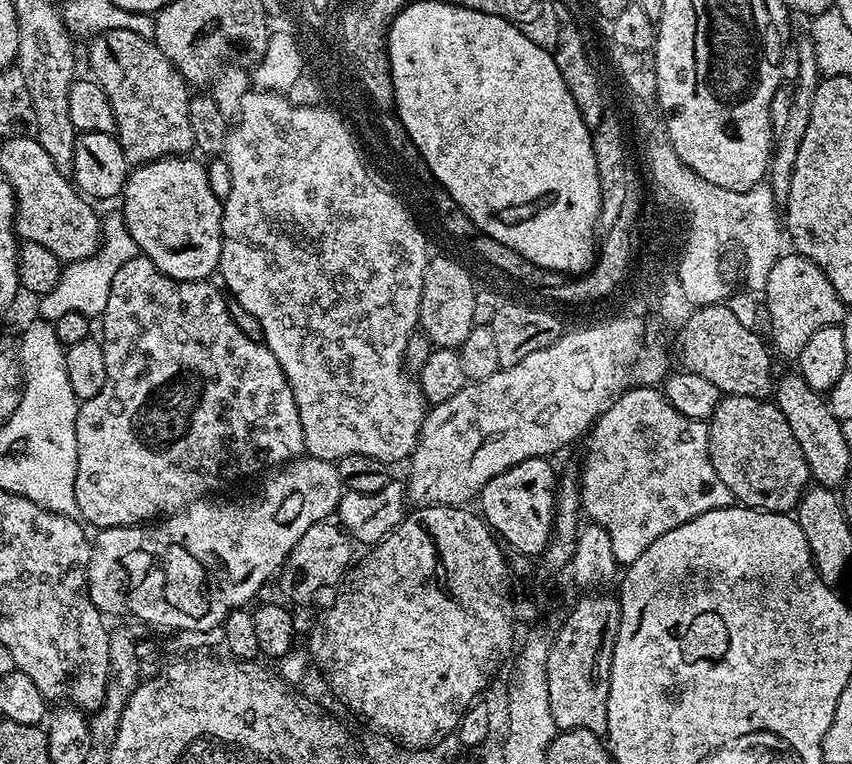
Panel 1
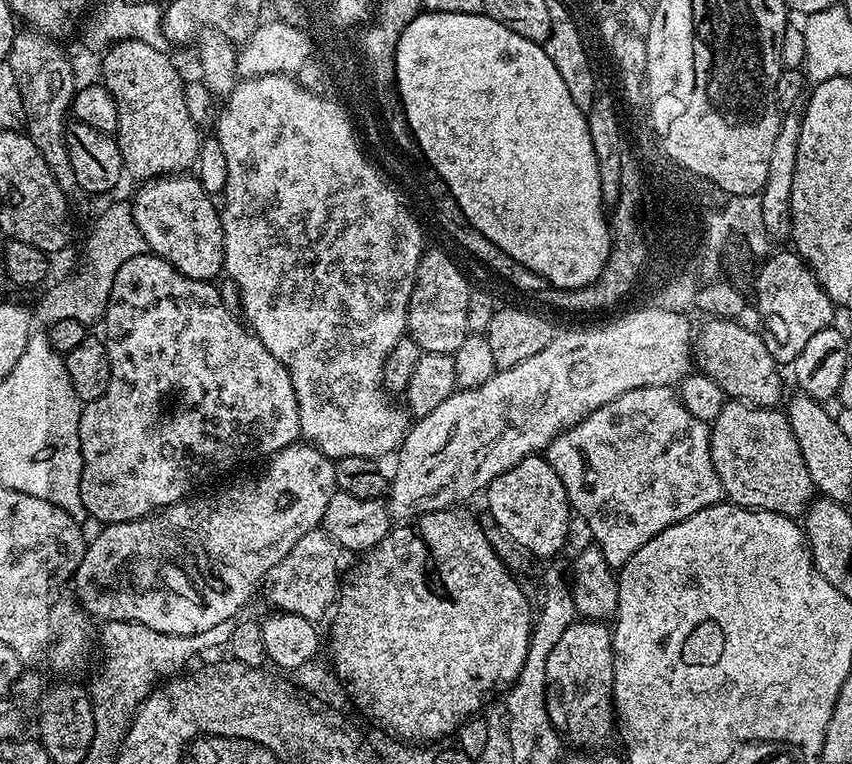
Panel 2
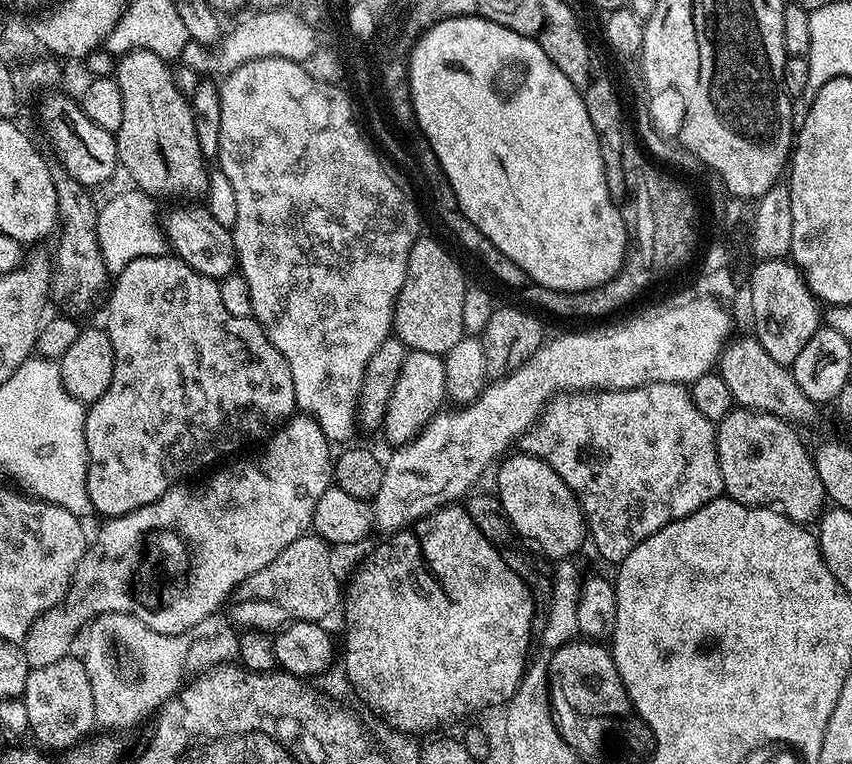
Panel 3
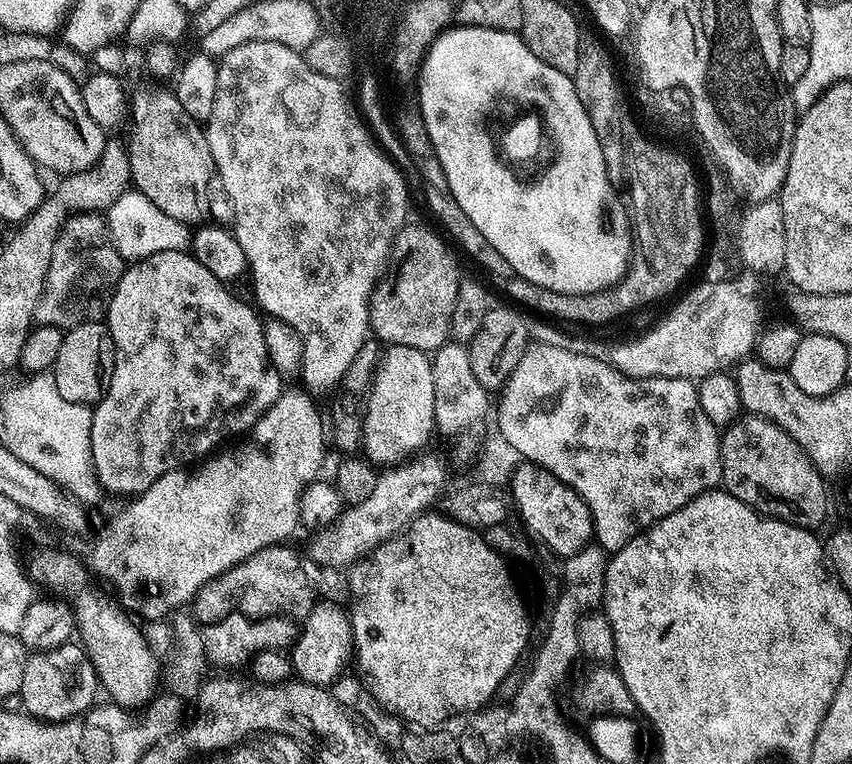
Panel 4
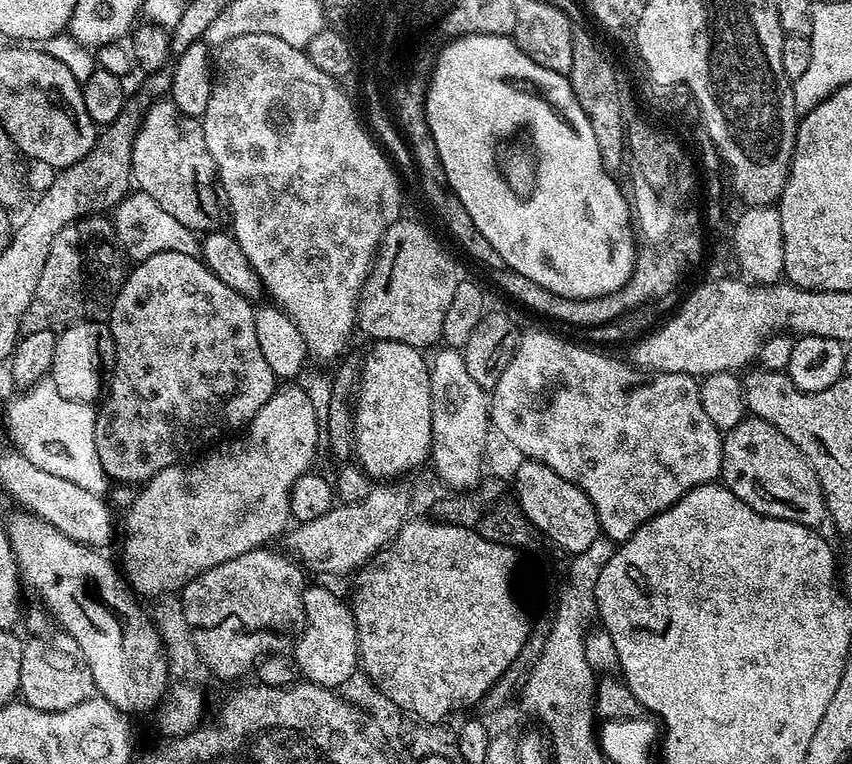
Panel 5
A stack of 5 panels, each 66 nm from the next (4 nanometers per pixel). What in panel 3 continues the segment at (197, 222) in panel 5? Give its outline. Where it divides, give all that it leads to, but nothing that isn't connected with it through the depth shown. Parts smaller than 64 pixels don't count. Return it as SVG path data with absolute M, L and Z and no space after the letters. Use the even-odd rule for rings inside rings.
M134 49L132 52L127 52L121 55L116 62L116 71L114 79L118 90L122 90L122 126L114 135L116 137L116 158L121 169L128 171L128 176L133 180L135 187L143 192L146 196L159 198L159 196L184 196L180 198L200 198L204 191L208 188L208 168L209 165L204 159L202 150L198 146L198 133L194 130L194 118L192 117L192 106L189 97L181 92L180 88L175 85L173 69L170 67L169 61L163 60L156 53L151 53L150 50Z

